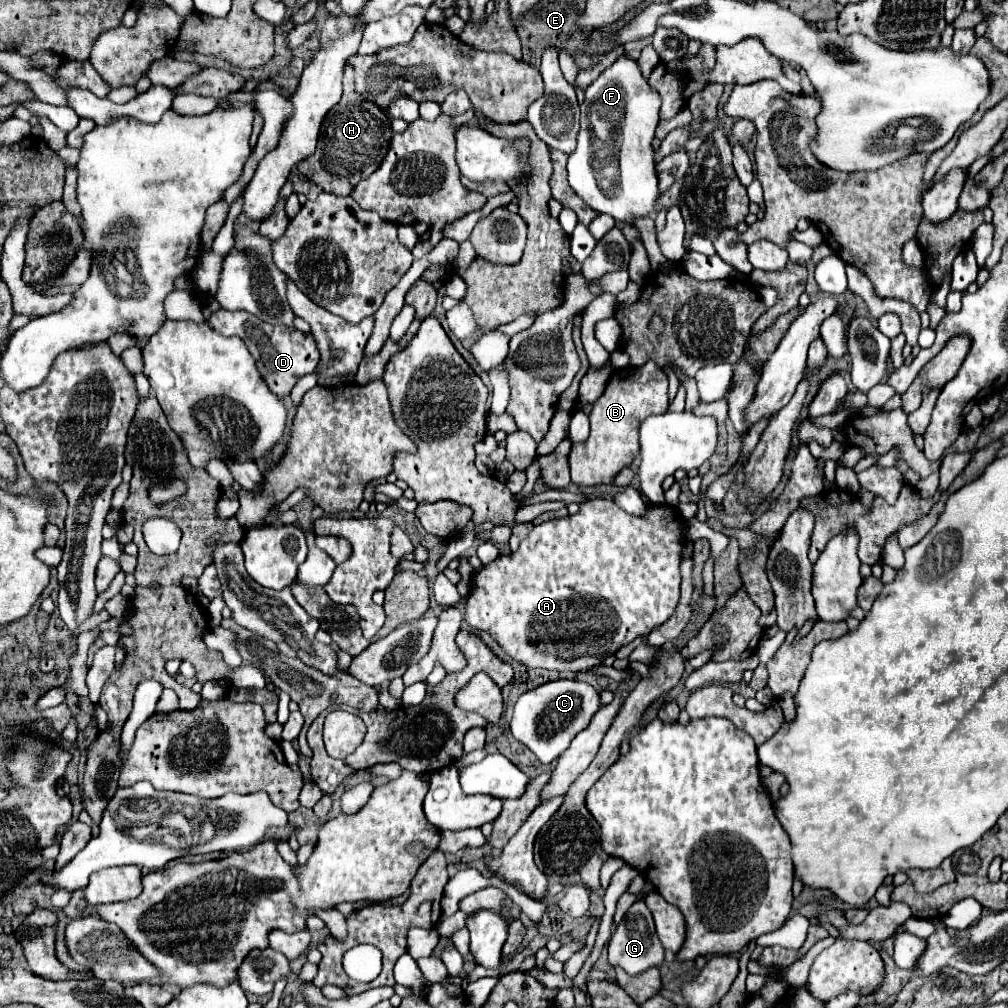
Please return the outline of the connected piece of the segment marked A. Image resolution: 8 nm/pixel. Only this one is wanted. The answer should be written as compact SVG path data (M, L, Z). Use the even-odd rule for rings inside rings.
M588 498L572 516L536 526L520 548L474 574L466 622L488 630L498 644L530 668L586 672L638 636L662 626L678 606L680 562L688 522L670 504L648 504L644 516L624 512L612 498Z

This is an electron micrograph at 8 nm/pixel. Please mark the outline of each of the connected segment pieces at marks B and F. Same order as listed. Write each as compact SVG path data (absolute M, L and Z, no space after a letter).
M646 362L638 368L630 366L630 368L622 368L616 370L610 380L608 386L604 390L604 394L592 404L592 412L590 412L590 438L586 442L574 444L570 450L570 472L572 472L572 482L578 486L596 486L596 484L610 484L612 478L624 468L630 466L630 462L634 460L634 456L640 450L638 444L638 426L640 422L650 416L650 414L664 414L668 410L668 376L666 372L656 364L656 362Z
M622 56L610 68L606 68L594 84L586 88L586 98L580 104L580 132L576 150L568 158L568 182L572 190L598 214L608 214L620 222L634 224L638 218L656 214L656 202L660 196L656 164L652 158L652 138L658 124L658 94L642 78L640 68L634 60Z

